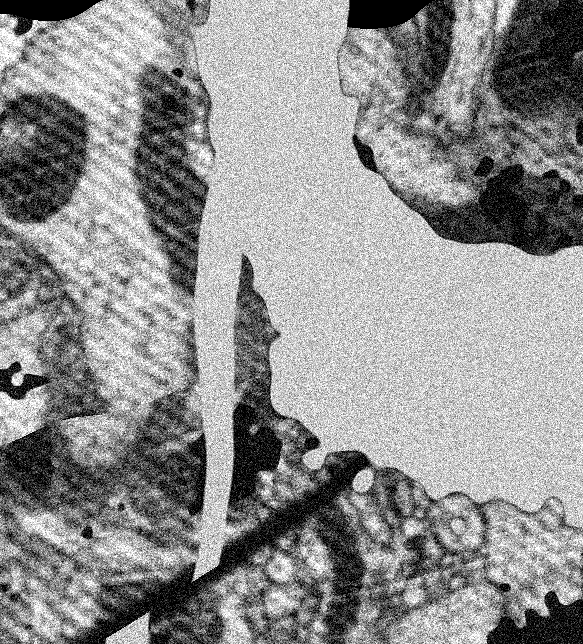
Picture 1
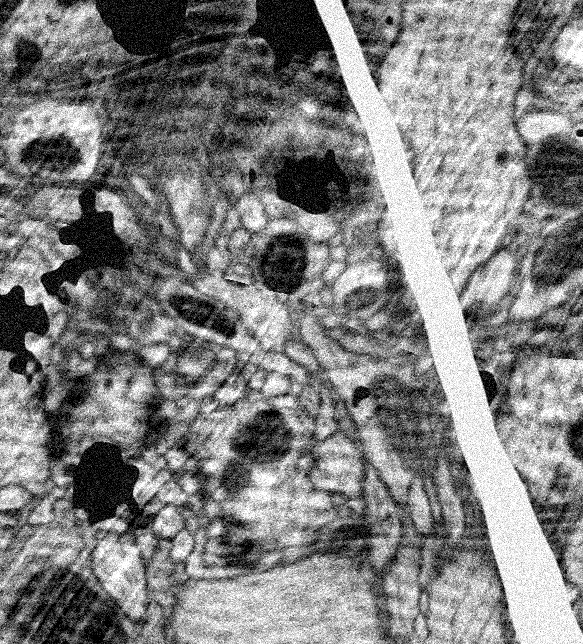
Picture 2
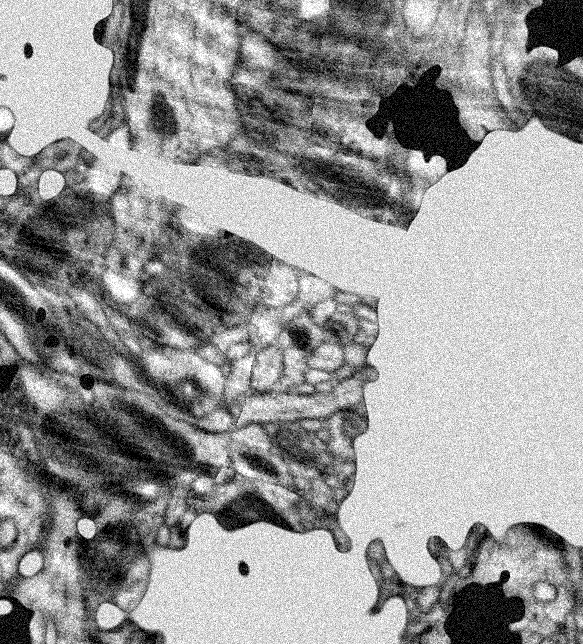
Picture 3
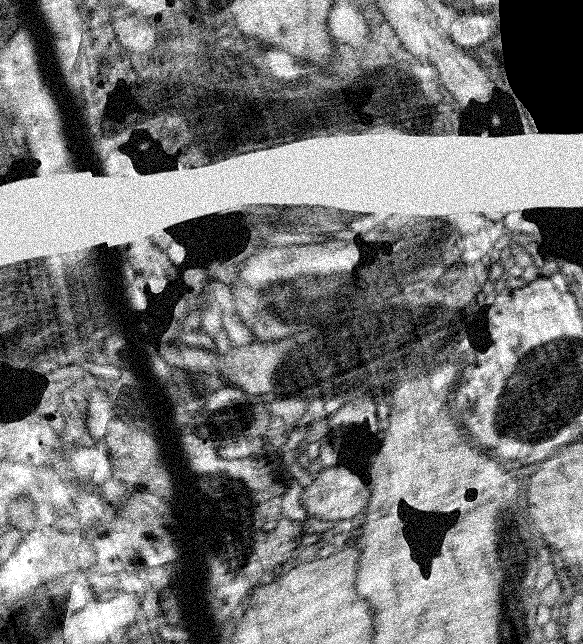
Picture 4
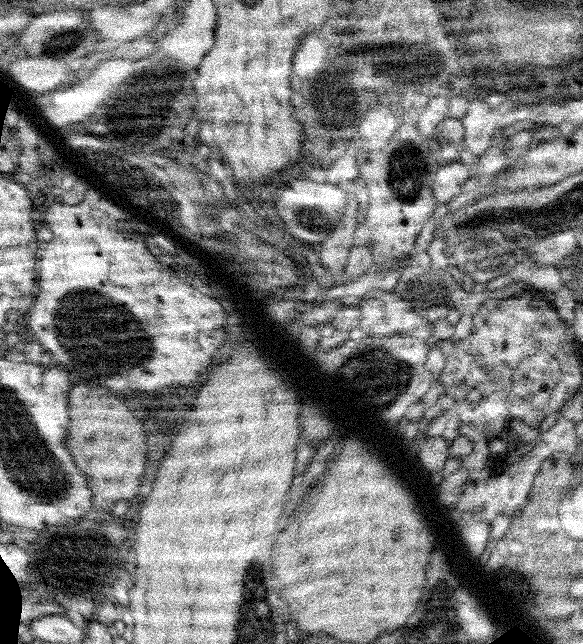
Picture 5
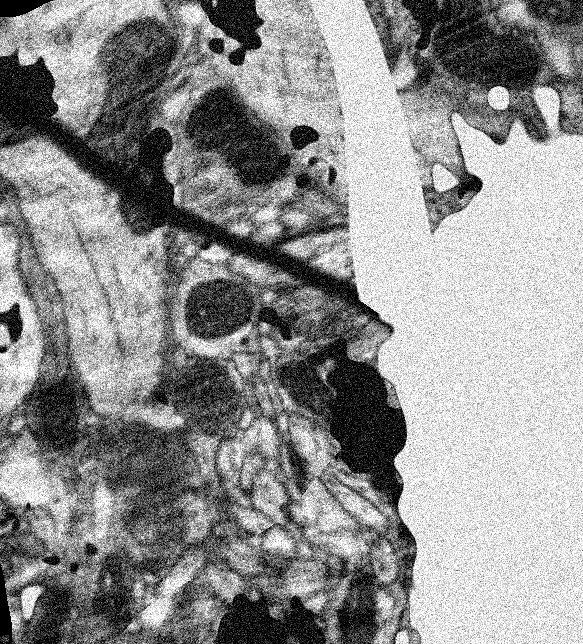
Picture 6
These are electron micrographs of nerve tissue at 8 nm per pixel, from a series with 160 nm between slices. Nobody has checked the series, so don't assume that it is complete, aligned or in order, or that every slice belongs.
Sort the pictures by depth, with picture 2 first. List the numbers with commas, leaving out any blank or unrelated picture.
2, 5, 3, 4, 1, 6

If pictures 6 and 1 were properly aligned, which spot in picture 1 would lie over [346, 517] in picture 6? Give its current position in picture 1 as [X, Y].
[362, 535]

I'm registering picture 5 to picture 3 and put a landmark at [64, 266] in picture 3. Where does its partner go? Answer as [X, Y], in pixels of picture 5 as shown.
[157, 130]

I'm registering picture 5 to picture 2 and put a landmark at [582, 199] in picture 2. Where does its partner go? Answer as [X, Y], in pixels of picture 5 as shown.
[131, 146]

